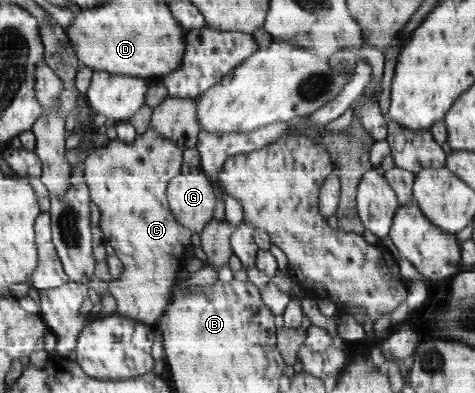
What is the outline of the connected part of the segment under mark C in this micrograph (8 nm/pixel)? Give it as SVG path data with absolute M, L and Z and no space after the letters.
M149 127L146 133L136 137L132 145L116 138L106 146L90 151L83 163L91 199L101 213L99 227L104 233L104 240L112 246L115 254L124 264L122 277L107 282L107 291L118 305L116 315L153 326L163 319L164 311L174 299L176 275L184 264L185 250L191 246L194 233L176 220L167 195L171 180L179 173L182 174L182 165L184 165L182 153L184 153L182 146Z

